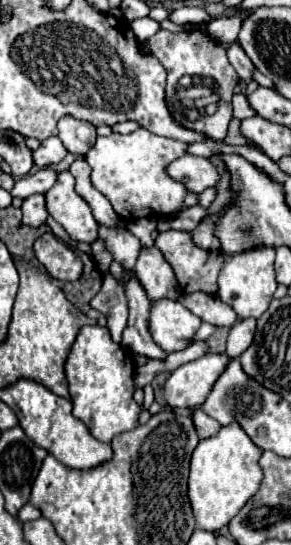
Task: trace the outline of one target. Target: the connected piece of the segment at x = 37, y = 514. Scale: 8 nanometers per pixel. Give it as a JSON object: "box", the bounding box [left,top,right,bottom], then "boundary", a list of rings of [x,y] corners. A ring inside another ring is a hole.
{"box":[17,504,41,522],"boundary":[[[33,504],[23,506],[23,508],[19,510],[19,516],[17,516],[19,522],[21,522],[21,520],[29,522],[29,520],[37,520],[37,518],[41,518],[41,510],[39,510],[39,508],[33,508]]]}

